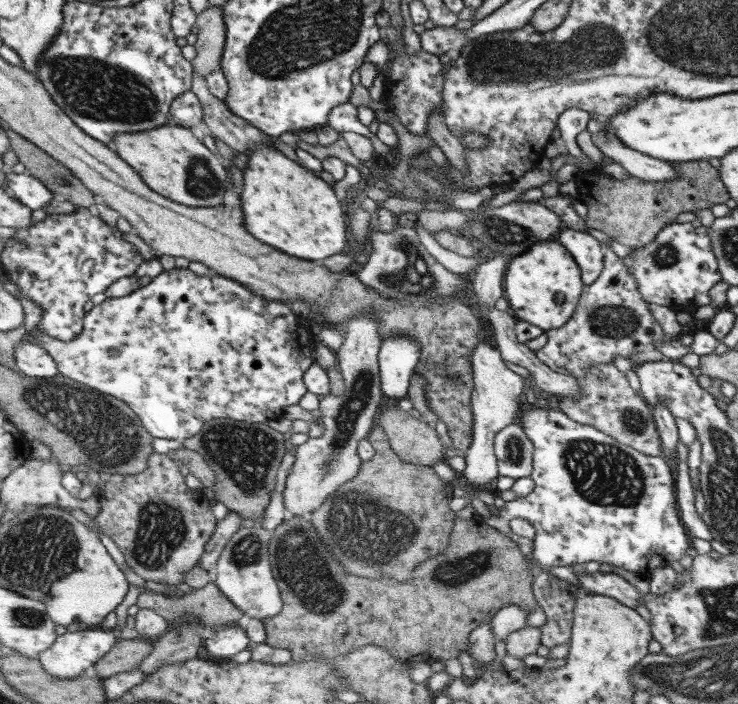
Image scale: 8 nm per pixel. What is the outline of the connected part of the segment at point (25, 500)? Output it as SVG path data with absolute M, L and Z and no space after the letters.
M51 456L49 460L37 460L37 458L31 457L25 460L25 463L19 466L18 470L13 472L3 484L1 501L7 505L7 510L19 514L19 512L25 512L25 510L32 508L55 506L69 510L83 509L94 519L97 519L102 510L99 495L93 494L91 498L82 502L74 494L68 492L62 484L64 473L61 470L61 465L61 462L54 456Z

